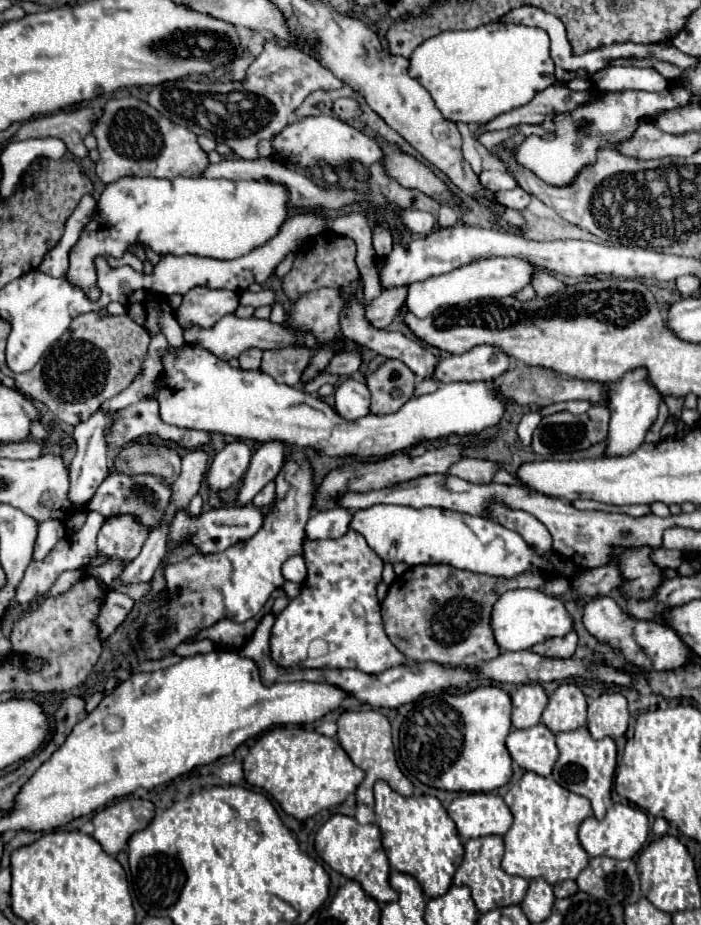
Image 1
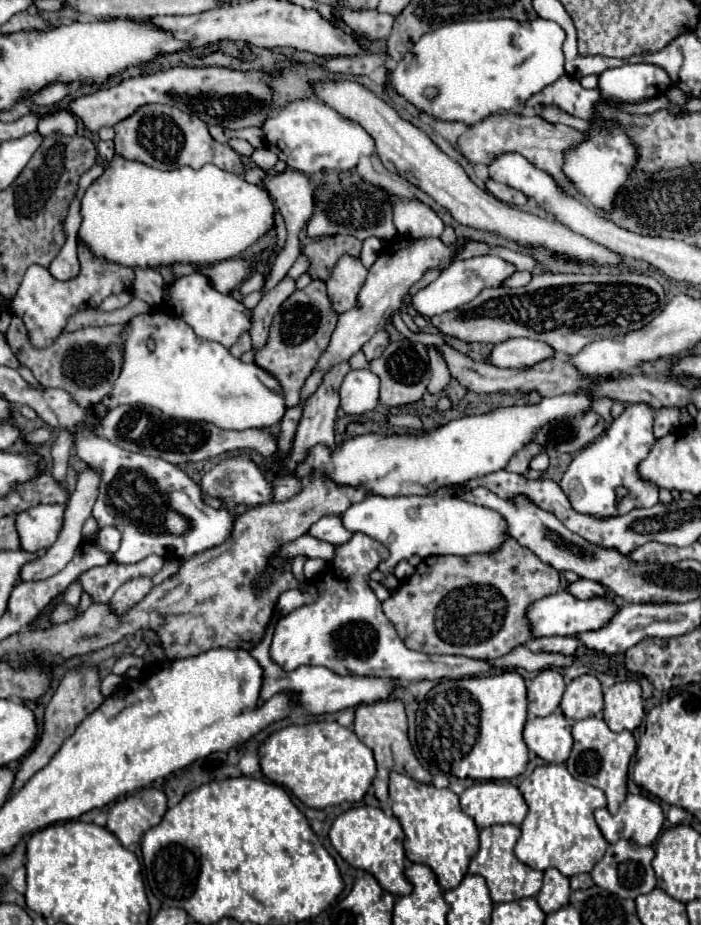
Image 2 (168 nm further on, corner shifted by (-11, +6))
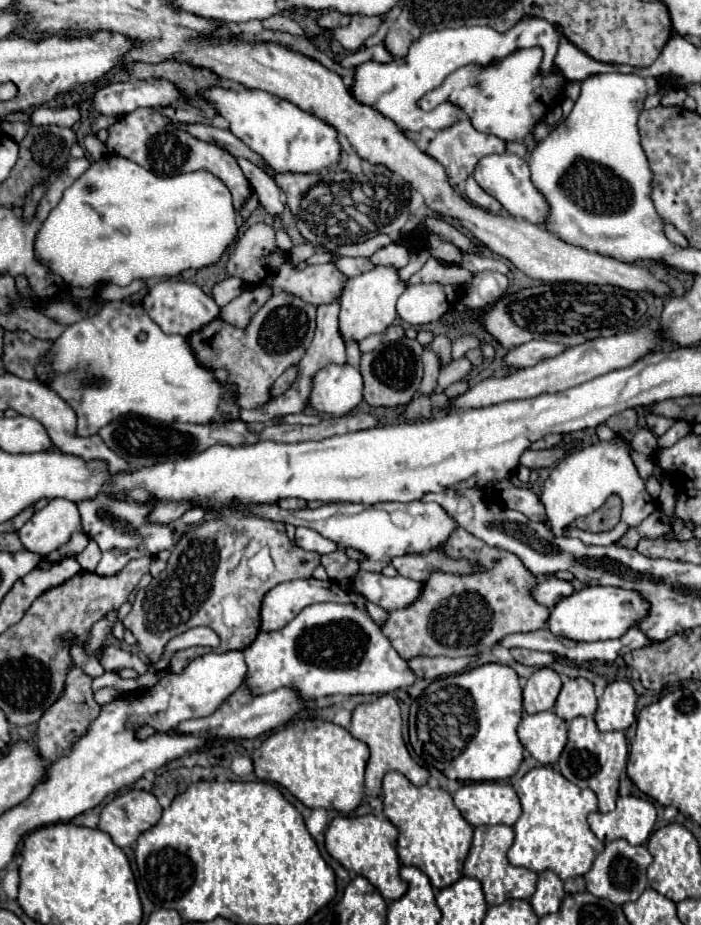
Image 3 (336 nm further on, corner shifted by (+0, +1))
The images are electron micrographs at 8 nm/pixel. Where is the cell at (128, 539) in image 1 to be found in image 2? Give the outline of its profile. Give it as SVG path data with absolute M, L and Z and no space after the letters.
M102 528L102 530L98 532L96 546L98 546L102 552L114 554L114 552L118 550L118 544L120 544L120 536L118 536L118 530L116 530L116 528Z

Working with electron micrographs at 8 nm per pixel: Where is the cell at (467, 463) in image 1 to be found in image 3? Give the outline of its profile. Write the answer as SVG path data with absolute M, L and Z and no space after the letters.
M561 447L543 449L543 451L531 451L531 449L527 449L521 455L519 465L525 465L529 469L545 469L545 467L551 467L561 457L563 457L563 449Z

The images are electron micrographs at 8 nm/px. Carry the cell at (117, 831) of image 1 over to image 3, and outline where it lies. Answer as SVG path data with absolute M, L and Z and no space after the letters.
M133 789L103 807L97 827L109 833L117 847L129 847L143 831L153 827L159 817L161 805L155 795Z

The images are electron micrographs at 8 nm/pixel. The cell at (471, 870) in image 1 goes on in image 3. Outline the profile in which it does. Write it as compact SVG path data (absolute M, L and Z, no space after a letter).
M481 825L475 827L473 835L473 845L471 851L465 859L463 865L463 875L473 877L481 883L485 901L487 905L501 905L507 899L529 899L535 893L535 883L537 883L537 873L523 869L523 867L513 867L507 861L507 849L513 843L513 829L509 825Z

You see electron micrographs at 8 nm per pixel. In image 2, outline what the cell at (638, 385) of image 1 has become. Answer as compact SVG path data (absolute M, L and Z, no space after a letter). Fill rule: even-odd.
M648 404L626 406L626 412L612 422L612 426L606 430L606 436L598 436L570 462L560 480L560 488L568 496L576 512L606 520L614 516L624 516L634 508L650 508L658 504L658 486L654 482L642 480L638 474L638 464L648 456L650 448L656 442L652 434L652 422L654 410ZM618 486L630 490L630 494L622 502L616 500Z

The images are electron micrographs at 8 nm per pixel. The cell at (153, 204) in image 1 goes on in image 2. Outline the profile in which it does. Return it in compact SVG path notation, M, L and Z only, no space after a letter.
M116 156L104 168L104 174L88 186L80 202L80 216L82 224L78 230L78 244L84 244L96 258L104 258L134 270L172 266L178 262L214 264L220 260L236 258L272 228L274 206L266 190L248 184L240 176L214 164L206 164L200 170L158 170L136 160Z

